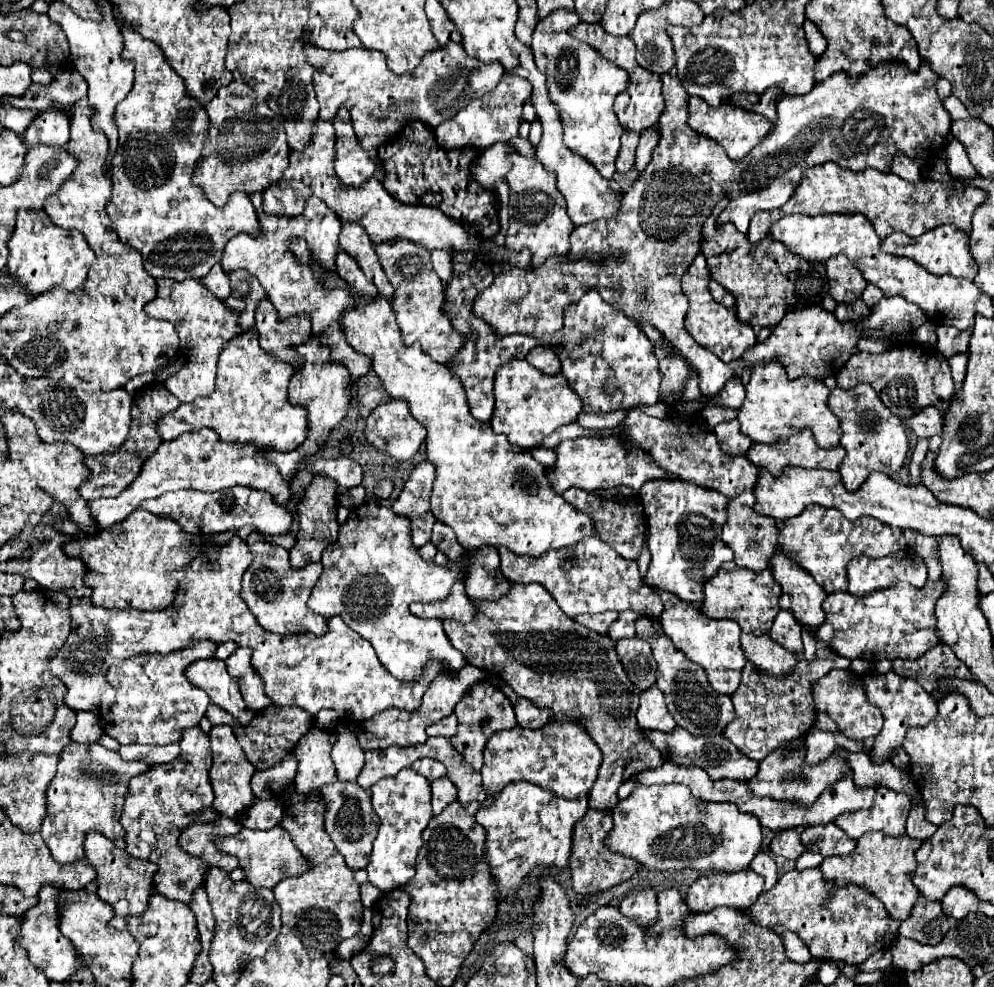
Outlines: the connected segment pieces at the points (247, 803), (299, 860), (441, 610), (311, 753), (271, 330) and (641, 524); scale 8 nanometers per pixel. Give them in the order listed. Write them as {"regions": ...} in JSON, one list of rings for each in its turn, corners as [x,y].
{"regions":[[[[230,725],[212,727],[210,743],[212,743],[212,757],[214,757],[214,763],[212,763],[212,769],[210,769],[210,783],[212,783],[214,793],[216,793],[214,809],[220,811],[220,815],[224,815],[224,817],[234,819],[236,815],[240,815],[240,813],[244,813],[246,809],[252,807],[254,793],[252,793],[252,787],[250,787],[250,779],[252,779],[256,769],[246,759],[246,755],[242,751],[242,747],[238,745]]],[[[274,827],[274,829],[268,829],[268,831],[242,829],[238,835],[218,839],[216,845],[220,847],[220,851],[238,857],[240,867],[246,871],[246,879],[256,887],[274,889],[280,883],[280,879],[298,877],[298,875],[306,873],[312,867],[308,863],[308,859],[304,859],[302,853],[296,849],[288,831],[284,831],[282,827]]],[[[456,583],[452,593],[444,601],[436,603],[412,603],[412,613],[422,619],[454,619],[460,623],[468,623],[476,615],[474,603],[464,595],[464,585]]],[[[314,727],[308,735],[304,735],[304,739],[300,739],[300,743],[296,743],[294,751],[298,757],[298,773],[294,785],[298,791],[306,793],[336,779],[336,769],[330,759],[334,741],[334,733]]],[[[262,299],[256,307],[256,331],[260,335],[260,347],[272,353],[280,361],[294,363],[294,369],[300,367],[300,355],[292,345],[308,341],[312,333],[312,321],[308,315],[294,315],[282,319],[270,299]]],[[[588,493],[588,503],[590,515],[596,519],[596,529],[600,531],[598,535],[606,543],[612,543],[622,557],[640,557],[646,531],[646,515],[640,499],[618,499],[614,503],[612,499],[600,499],[598,493]]]]}

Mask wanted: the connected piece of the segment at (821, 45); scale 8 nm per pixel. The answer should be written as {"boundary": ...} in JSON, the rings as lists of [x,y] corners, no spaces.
{"boundary":[[[810,19],[804,21],[804,31],[806,31],[806,39],[808,39],[808,45],[810,45],[810,51],[816,57],[820,57],[826,51],[826,45],[828,45],[826,37],[822,35],[822,31]]]}

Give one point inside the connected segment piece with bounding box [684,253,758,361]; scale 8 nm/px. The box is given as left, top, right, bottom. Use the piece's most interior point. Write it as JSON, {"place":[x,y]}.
{"place":[712,325]}

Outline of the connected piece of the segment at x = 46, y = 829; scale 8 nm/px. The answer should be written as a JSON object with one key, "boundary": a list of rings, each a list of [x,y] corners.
{"boundary":[[[70,743],[64,749],[64,755],[58,763],[58,773],[56,777],[48,783],[46,789],[46,817],[42,821],[42,839],[48,845],[52,857],[58,863],[74,863],[84,859],[84,839],[90,831],[96,831],[112,841],[124,839],[124,829],[120,825],[120,815],[124,807],[124,797],[128,793],[128,783],[132,777],[146,773],[150,767],[140,763],[140,761],[124,761],[118,751],[108,751],[100,743],[94,745],[84,745],[84,743]]]}

